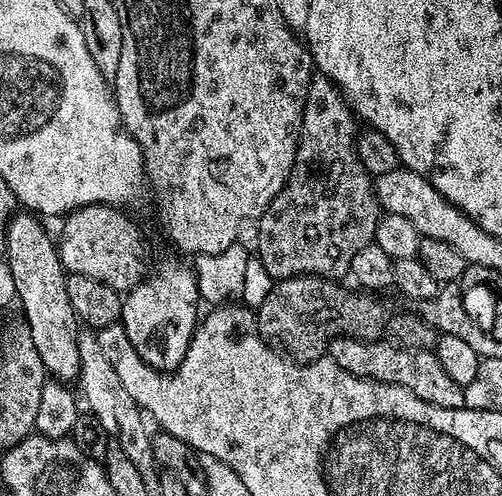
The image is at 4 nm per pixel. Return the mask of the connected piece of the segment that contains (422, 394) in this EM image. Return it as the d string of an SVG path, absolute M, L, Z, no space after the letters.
M335 337L328 344L327 356L331 357L334 363L338 363L342 371L350 371L350 375L406 387L410 395L418 395L418 399L426 399L426 403L434 403L434 407L464 408L464 386L454 383L454 379L446 375L442 363L438 363L433 351L403 349L387 339L360 341L356 337Z

